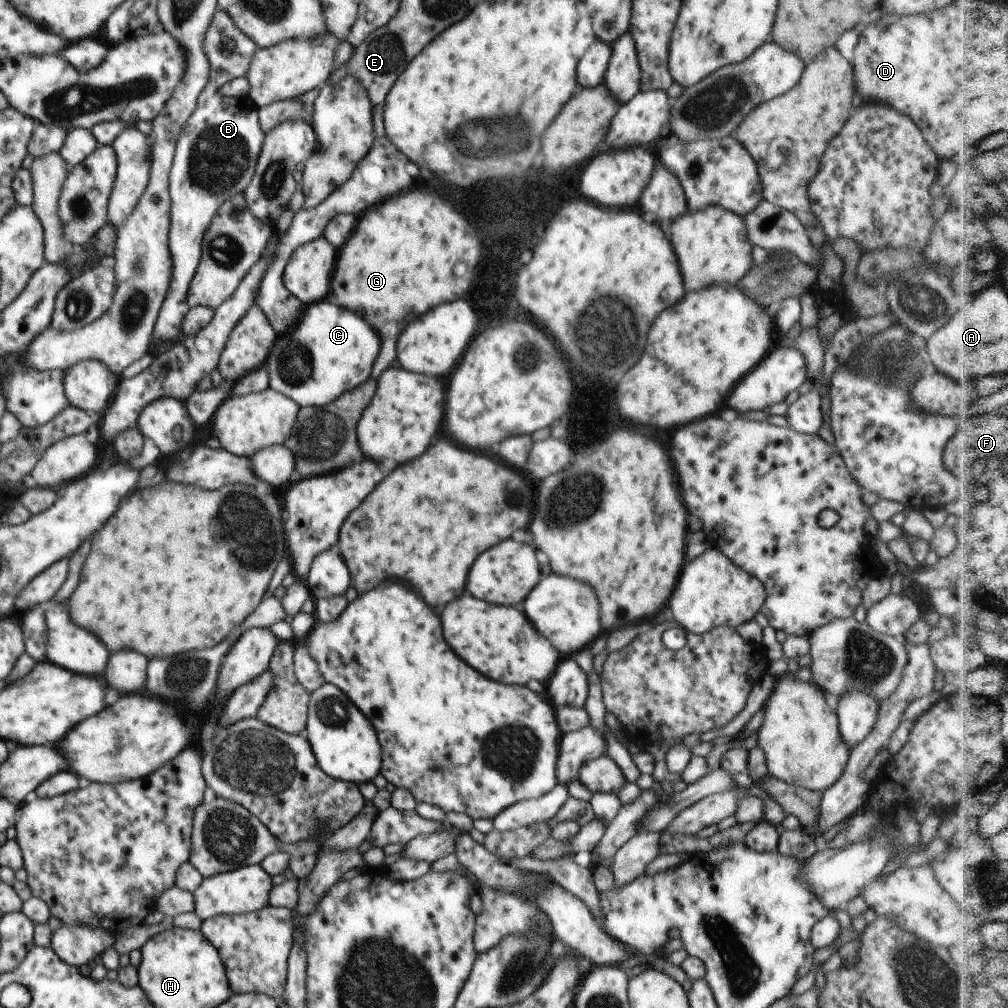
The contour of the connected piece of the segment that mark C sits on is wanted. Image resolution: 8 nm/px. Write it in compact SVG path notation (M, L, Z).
M330 300L307 305L305 310L300 324L290 330L290 336L278 336L264 368L268 371L270 389L291 398L300 407L325 407L371 378L375 360L380 354L380 338L364 320L356 318L352 312L346 312L338 304L334 306Z

